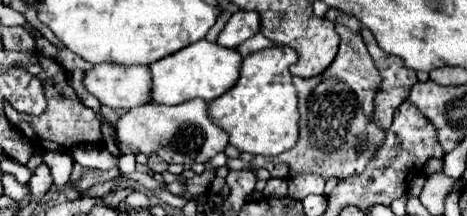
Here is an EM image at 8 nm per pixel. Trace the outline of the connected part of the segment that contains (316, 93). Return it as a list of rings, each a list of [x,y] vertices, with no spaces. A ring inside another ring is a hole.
[[[336,26],[340,34],[340,50],[336,60],[322,74],[314,78],[294,78],[294,86],[300,96],[300,138],[298,144],[284,154],[272,158],[254,156],[254,164],[266,168],[274,178],[294,178],[302,172],[320,174],[324,180],[328,178],[348,178],[364,172],[366,164],[374,156],[374,148],[358,154],[354,150],[354,138],[368,134],[370,142],[382,146],[386,130],[382,130],[372,114],[374,112],[374,96],[380,90],[380,74],[374,66],[372,56],[366,50],[360,30],[350,30],[344,26]]]

